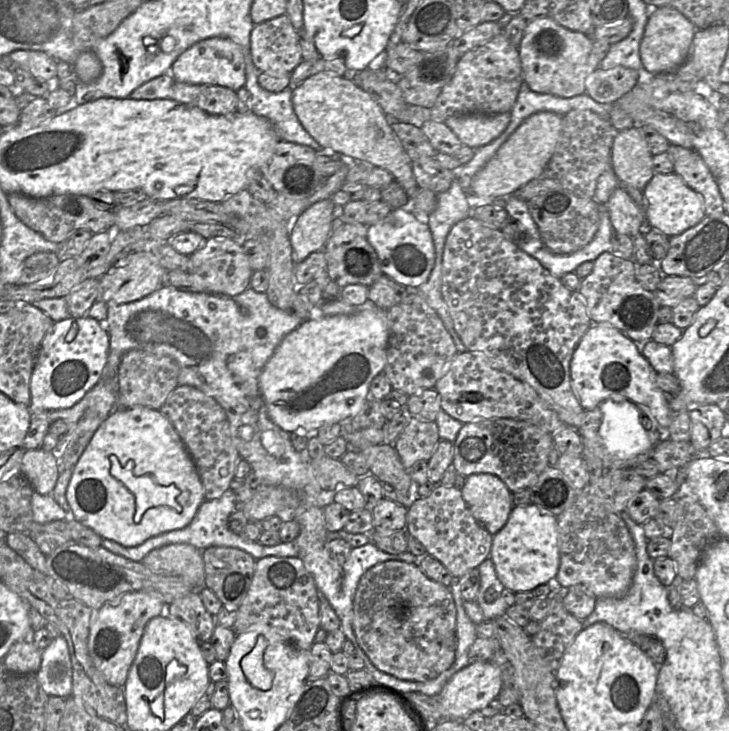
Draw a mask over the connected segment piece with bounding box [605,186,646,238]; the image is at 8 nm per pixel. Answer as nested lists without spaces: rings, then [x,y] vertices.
[[[620,186],[612,193],[605,204],[615,232],[631,238],[639,233],[646,234],[643,216],[629,194]]]

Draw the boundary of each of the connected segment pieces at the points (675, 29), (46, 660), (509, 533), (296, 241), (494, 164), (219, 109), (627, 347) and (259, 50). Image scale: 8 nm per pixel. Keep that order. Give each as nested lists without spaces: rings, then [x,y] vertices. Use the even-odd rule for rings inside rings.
[[[653,8],[640,43],[643,68],[652,75],[675,73],[690,58],[696,30],[699,29],[677,9]]]
[[[53,638],[42,650],[41,665],[35,677],[48,696],[68,698],[72,692],[72,665],[66,640]]]
[[[533,503],[514,506],[507,523],[493,535],[489,557],[499,581],[514,593],[555,581],[560,565],[557,517]]]
[[[328,198],[312,204],[298,216],[289,236],[292,246],[292,260],[295,264],[303,261],[311,253],[323,250],[330,236],[333,208],[334,203],[331,198]]]
[[[544,111],[525,119],[495,155],[474,175],[470,186],[471,194],[479,198],[507,197],[538,178],[556,149],[562,129],[562,117],[554,112]]]
[[[175,81],[169,98],[182,104],[200,108],[210,115],[236,113],[236,92],[220,85],[188,84]]]
[[[607,322],[593,323],[578,342],[571,361],[572,390],[584,410],[593,410],[605,400],[634,404],[651,420],[658,440],[669,439],[673,412],[669,397],[656,384],[657,372],[629,337]]]
[[[287,14],[254,25],[250,34],[250,54],[262,73],[289,73],[302,62],[301,46]]]

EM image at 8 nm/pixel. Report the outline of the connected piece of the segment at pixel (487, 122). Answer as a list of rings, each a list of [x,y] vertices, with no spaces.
[[[510,112],[452,115],[444,123],[463,145],[478,148],[500,136],[508,127],[510,118]]]

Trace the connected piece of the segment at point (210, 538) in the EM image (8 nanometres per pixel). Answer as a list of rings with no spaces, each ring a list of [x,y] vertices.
[[[233,488],[226,490],[222,496],[212,499],[204,500],[198,511],[189,525],[184,528],[172,530],[157,536],[147,539],[144,543],[136,547],[125,547],[113,540],[102,538],[101,546],[114,554],[121,555],[132,561],[141,562],[144,557],[152,550],[160,548],[168,544],[186,543],[195,546],[202,550],[211,546],[234,547],[244,550],[249,553],[255,560],[267,556],[274,557],[296,557],[299,555],[299,546],[296,539],[287,543],[278,543],[274,546],[265,546],[258,541],[250,541],[245,539],[242,535],[236,534],[230,530],[228,526],[229,516],[237,508],[236,492]]]

